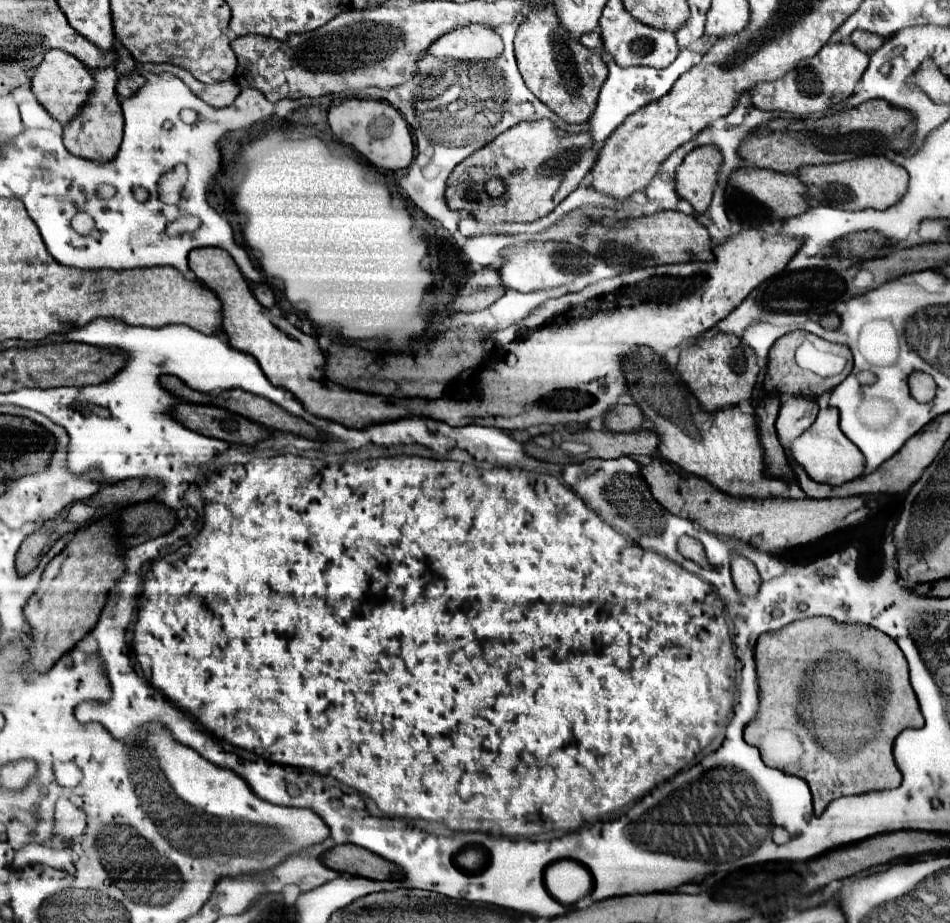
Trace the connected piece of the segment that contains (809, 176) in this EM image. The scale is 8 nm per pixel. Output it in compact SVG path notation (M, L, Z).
M863 156L837 164L803 166L797 176L807 186L813 200L843 210L885 210L887 206L893 206L907 190L907 172L883 156Z

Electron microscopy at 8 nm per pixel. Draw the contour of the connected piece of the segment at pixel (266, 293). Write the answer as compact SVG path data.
M265 282L259 284L259 286L255 286L255 288L253 288L253 294L255 294L255 298L257 298L265 308L273 308L273 306L275 306L275 296L273 296L271 288L269 288Z

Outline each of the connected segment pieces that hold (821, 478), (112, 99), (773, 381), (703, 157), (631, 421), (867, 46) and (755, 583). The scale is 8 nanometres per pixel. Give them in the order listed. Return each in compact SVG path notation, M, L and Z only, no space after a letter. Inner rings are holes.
M831 406L819 410L817 420L811 424L811 428L807 428L799 438L795 438L789 444L789 450L791 450L793 460L807 472L807 476L821 484L839 486L839 484L843 484L847 480L855 480L857 476L863 474L865 458L863 458L861 450L841 432L839 410L831 408Z
M113 66L95 68L93 78L95 78L95 86L93 86L93 92L89 94L85 106L79 110L79 114L73 120L69 120L63 126L63 144L69 152L73 152L81 158L107 162L119 150L119 144L123 138L123 114L121 114L121 106L119 106L119 100L115 94L117 72Z
M795 330L795 332L785 334L783 338L779 338L779 340L773 344L773 348L771 348L771 352L769 352L769 374L767 374L767 378L765 378L765 388L767 388L769 392L777 392L777 394L783 394L783 396L793 396L793 394L819 396L821 392L831 390L833 386L837 386L841 380L845 380L845 378L851 374L851 370L853 370L853 354L851 354L849 346L835 344L835 354L847 358L845 370L843 370L841 374L833 376L833 378L821 378L821 376L815 374L815 378L819 378L819 380L813 380L813 372L801 370L801 368L797 366L797 362L795 362L795 350L797 350L797 346L799 346L803 340L821 340L821 338L817 338L817 336L809 334L809 332L803 332L803 330Z
M695 148L685 156L683 164L675 170L677 194L683 200L687 200L699 214L705 214L709 208L719 164L719 150Z
M613 406L605 416L603 424L607 430L615 432L629 432L629 430L639 430L643 424L643 414L637 406Z
M855 30L851 34L851 42L857 48L861 48L863 52L867 52L867 54L871 54L873 50L877 50L883 44L883 40L885 38L881 38L879 34L873 34L873 32L867 32L867 30Z
M737 554L735 558L731 558L731 574L733 574L733 582L735 582L735 588L741 592L741 594L757 594L759 590L759 584L761 584L761 578L759 578L759 572L755 568L755 564Z

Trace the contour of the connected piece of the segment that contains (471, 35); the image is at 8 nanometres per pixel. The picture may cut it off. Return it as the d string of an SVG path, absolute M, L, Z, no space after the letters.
M467 24L439 36L429 48L429 54L437 58L453 60L491 60L503 52L501 38L487 26Z

